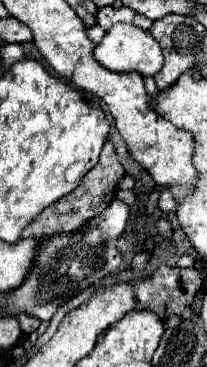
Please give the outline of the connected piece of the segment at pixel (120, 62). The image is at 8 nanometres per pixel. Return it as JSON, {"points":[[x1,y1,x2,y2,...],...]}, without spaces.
{"points":[[119,22,111,30,105,32,103,40,95,46,93,56,95,56,95,60,99,60,101,66,105,66,109,70,115,70,115,72,135,70,141,76,155,76,163,66,163,52,159,48,159,44,155,42,155,38,149,32,135,28,133,24,125,24,125,22]]}

